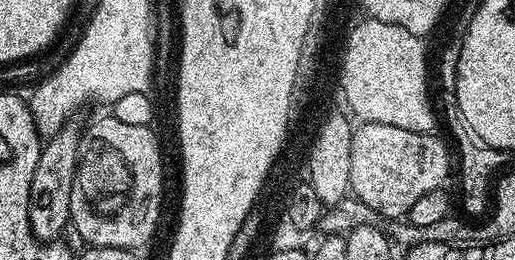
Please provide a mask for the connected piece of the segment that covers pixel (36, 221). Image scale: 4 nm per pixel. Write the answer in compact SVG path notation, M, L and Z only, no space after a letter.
M62 127L46 138L40 148L37 167L33 171L33 179L29 187L29 215L27 221L36 237L54 240L60 236L63 228L68 228L71 219L69 195L73 195L76 163L79 161L80 130Z

